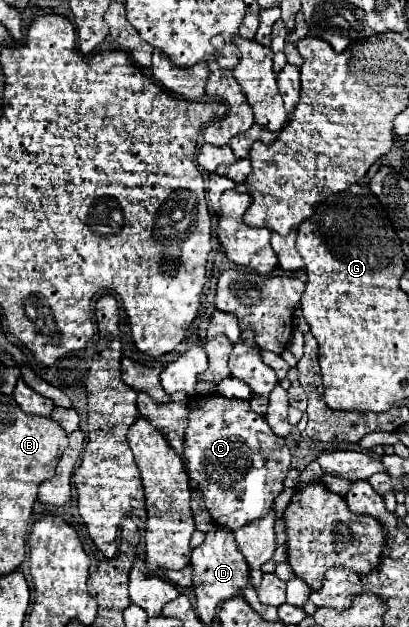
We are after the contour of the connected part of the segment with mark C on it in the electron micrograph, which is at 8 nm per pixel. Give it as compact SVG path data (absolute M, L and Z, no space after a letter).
M221 394L191 396L189 398L189 424L185 430L183 458L185 472L189 476L189 488L203 494L205 506L217 526L229 526L233 532L253 520L259 520L269 512L273 500L283 490L283 480L291 470L291 454L285 440L275 436L267 420L255 414L247 400L231 400Z

